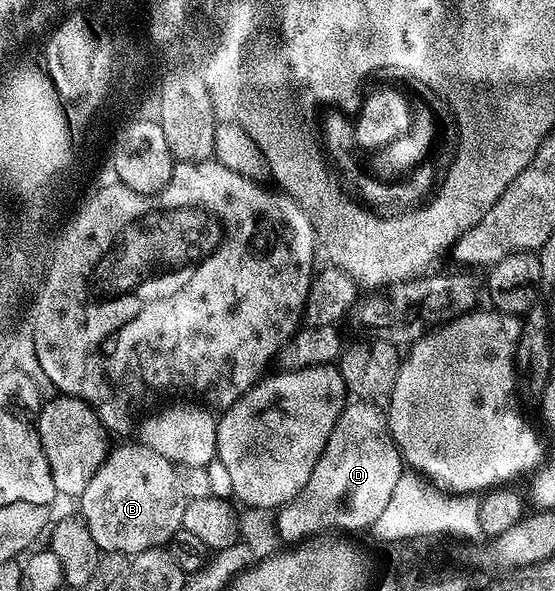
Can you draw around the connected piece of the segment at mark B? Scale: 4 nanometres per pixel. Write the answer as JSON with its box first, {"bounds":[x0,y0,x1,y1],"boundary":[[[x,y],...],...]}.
{"bounds":[78,442,185,557],"boundary":[[[133,442],[121,448],[113,447],[102,466],[90,478],[86,490],[78,498],[78,515],[90,530],[90,538],[100,547],[101,553],[120,552],[123,556],[133,557],[151,548],[164,548],[181,528],[185,499],[180,495],[180,476],[177,465],[171,464],[162,454],[154,454],[144,444]]]}

